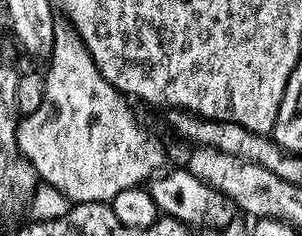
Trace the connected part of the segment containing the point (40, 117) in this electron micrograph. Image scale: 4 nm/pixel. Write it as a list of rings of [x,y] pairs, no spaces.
[[[66,19],[56,20],[49,64],[51,66],[45,69],[43,78],[45,99],[41,107],[37,107],[33,115],[23,117],[19,122],[19,152],[24,161],[35,168],[36,178],[61,191],[71,203],[110,203],[117,191],[134,189],[150,182],[164,168],[162,143],[157,138],[150,137],[135,122],[135,117],[127,106],[128,98],[103,78],[81,35],[77,35],[71,22]]]

